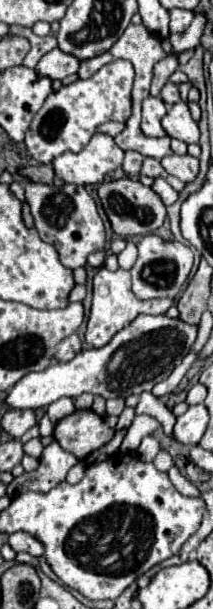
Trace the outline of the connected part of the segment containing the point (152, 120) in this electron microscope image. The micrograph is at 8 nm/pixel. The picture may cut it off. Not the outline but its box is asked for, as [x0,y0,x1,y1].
[142,97,166,137]

